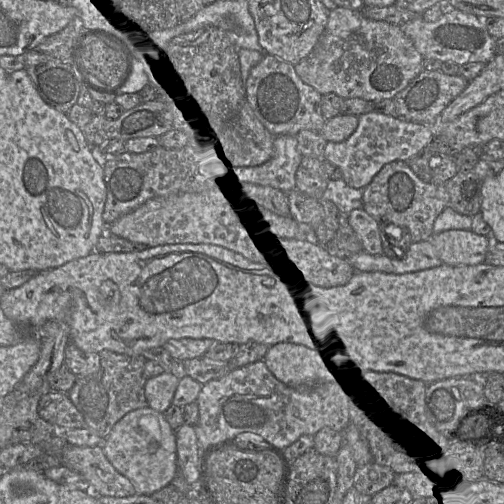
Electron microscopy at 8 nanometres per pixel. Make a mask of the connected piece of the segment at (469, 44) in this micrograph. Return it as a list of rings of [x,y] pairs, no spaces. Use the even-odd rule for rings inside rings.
[[[445,7],[442,16],[434,22],[427,22],[421,16],[416,16],[402,24],[401,28],[423,58],[462,65],[468,62],[486,64],[495,56],[497,39],[489,34],[484,18],[457,9]]]

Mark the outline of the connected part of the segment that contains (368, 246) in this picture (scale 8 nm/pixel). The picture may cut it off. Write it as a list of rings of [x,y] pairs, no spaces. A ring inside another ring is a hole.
[[[363,208],[352,210],[347,215],[347,220],[356,233],[362,250],[372,254],[383,254],[378,222]]]

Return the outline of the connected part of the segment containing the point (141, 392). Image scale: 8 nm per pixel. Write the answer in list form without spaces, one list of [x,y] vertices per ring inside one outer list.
[[[104,350],[100,355],[100,369],[97,373],[77,377],[75,385],[68,393],[74,406],[82,414],[86,427],[103,440],[113,426],[127,413],[149,406],[145,396],[146,359],[143,355],[129,356]]]

